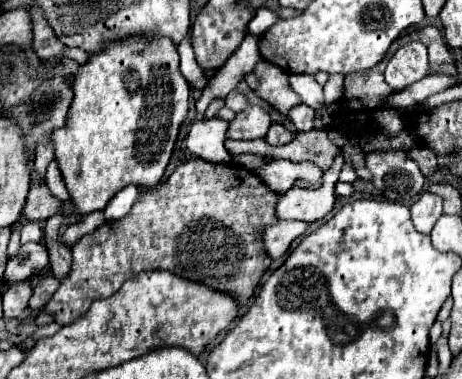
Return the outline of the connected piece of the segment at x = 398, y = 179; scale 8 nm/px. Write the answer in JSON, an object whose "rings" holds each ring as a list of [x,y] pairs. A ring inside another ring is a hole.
{"rings":[[[372,151],[366,155],[366,167],[372,171],[372,183],[386,199],[408,203],[420,195],[424,175],[406,151]]]}

